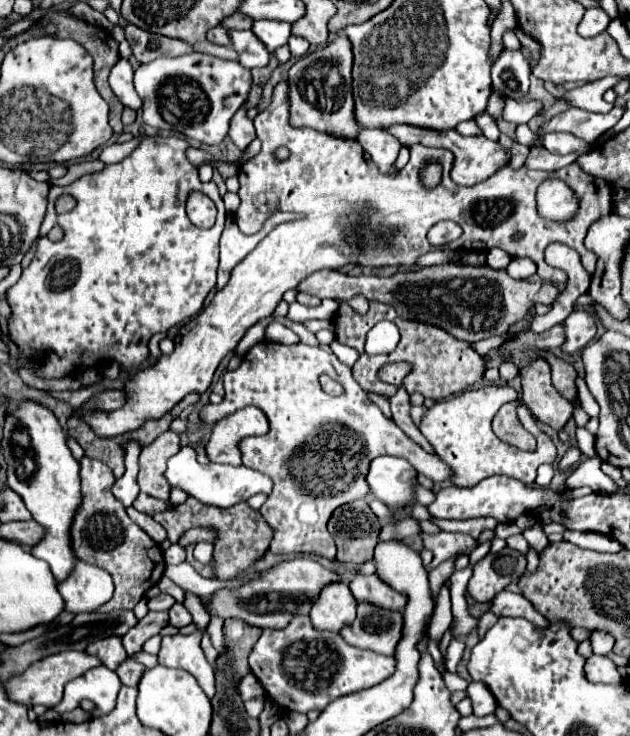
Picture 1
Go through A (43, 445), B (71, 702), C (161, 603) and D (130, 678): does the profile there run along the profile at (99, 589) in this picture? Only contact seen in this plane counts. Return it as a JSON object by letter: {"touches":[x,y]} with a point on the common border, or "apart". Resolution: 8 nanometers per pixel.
{"A":{"touches":[69,571]},"B":"apart","C":"apart","D":"apart"}

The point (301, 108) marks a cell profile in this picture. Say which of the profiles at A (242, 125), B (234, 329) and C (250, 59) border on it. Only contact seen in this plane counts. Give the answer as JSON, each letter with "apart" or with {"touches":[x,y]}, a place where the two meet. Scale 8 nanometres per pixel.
{"A":"apart","B":{"touches":[309,127]},"C":"apart"}

